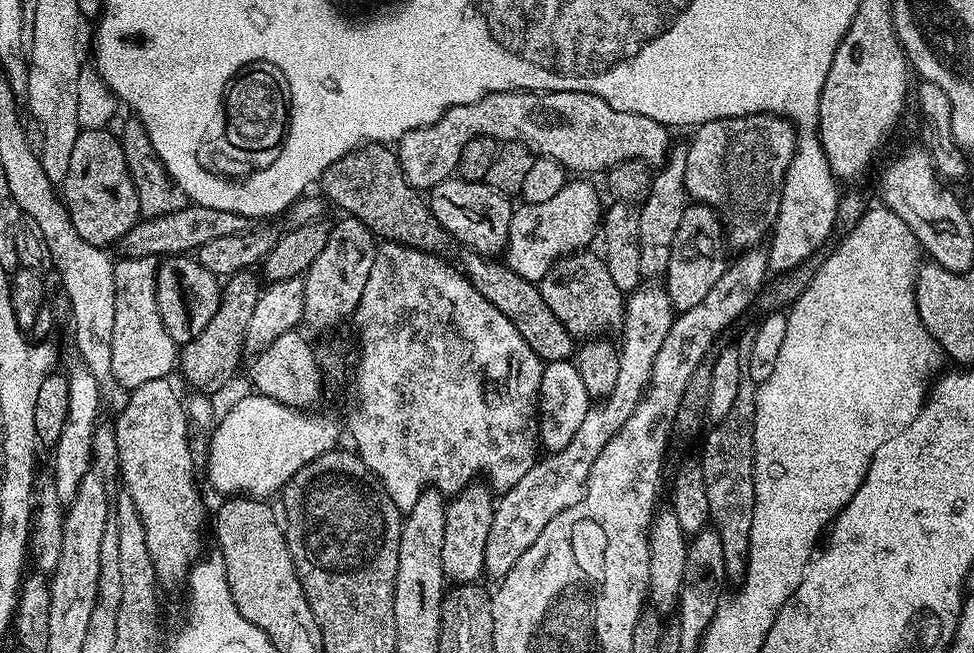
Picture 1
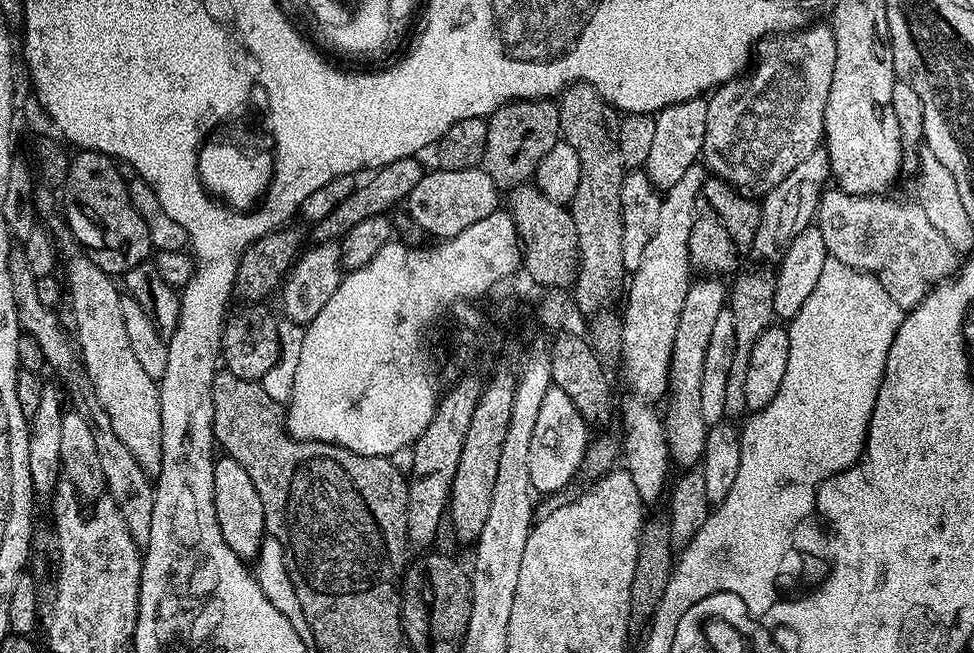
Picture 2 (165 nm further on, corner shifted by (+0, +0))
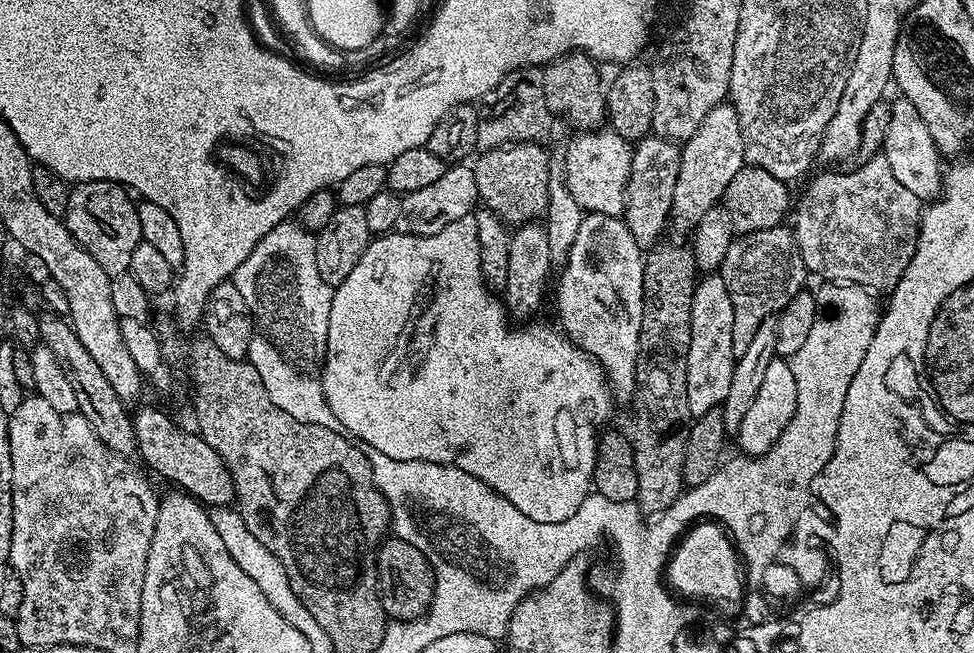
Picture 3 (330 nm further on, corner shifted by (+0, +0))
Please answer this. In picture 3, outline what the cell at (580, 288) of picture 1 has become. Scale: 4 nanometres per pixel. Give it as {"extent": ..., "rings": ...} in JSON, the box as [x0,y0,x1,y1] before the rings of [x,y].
{"extent":[471,143,550,226],"rings":[[[543,143],[538,144],[506,144],[502,148],[490,148],[481,151],[479,155],[475,157],[476,164],[471,165],[472,173],[474,174],[474,182],[478,186],[478,200],[481,205],[491,209],[495,212],[505,224],[509,226],[519,226],[522,224],[531,224],[539,221],[543,217],[544,213],[548,211],[548,187],[550,186],[550,153],[544,149]]]}

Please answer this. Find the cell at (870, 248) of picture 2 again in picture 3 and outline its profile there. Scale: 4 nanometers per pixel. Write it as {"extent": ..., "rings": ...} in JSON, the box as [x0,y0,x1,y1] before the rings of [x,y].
{"extent":[794,154,922,294],"rings":[[[882,154],[874,155],[857,165],[849,172],[824,170],[828,172],[820,172],[807,181],[809,184],[805,186],[800,201],[794,204],[794,231],[798,250],[802,254],[805,269],[811,275],[813,272],[821,276],[821,281],[857,284],[876,294],[888,294],[898,286],[906,266],[910,266],[910,258],[920,238],[922,202],[913,192],[906,190],[898,178],[894,178],[894,170],[890,170],[890,162],[886,162]]]}

